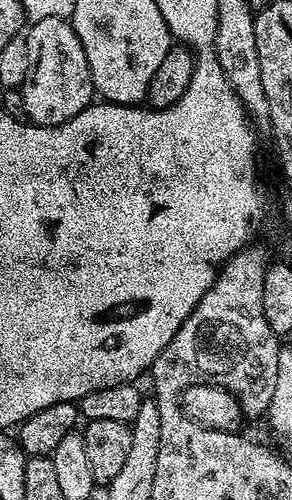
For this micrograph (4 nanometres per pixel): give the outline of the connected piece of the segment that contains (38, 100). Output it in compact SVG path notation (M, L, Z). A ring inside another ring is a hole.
M43 18L27 27L26 37L30 48L30 69L26 71L26 80L23 86L19 87L19 91L29 123L33 126L63 126L71 118L79 118L82 111L93 105L94 91L90 64L86 64L82 40L78 40L71 21L68 18Z

